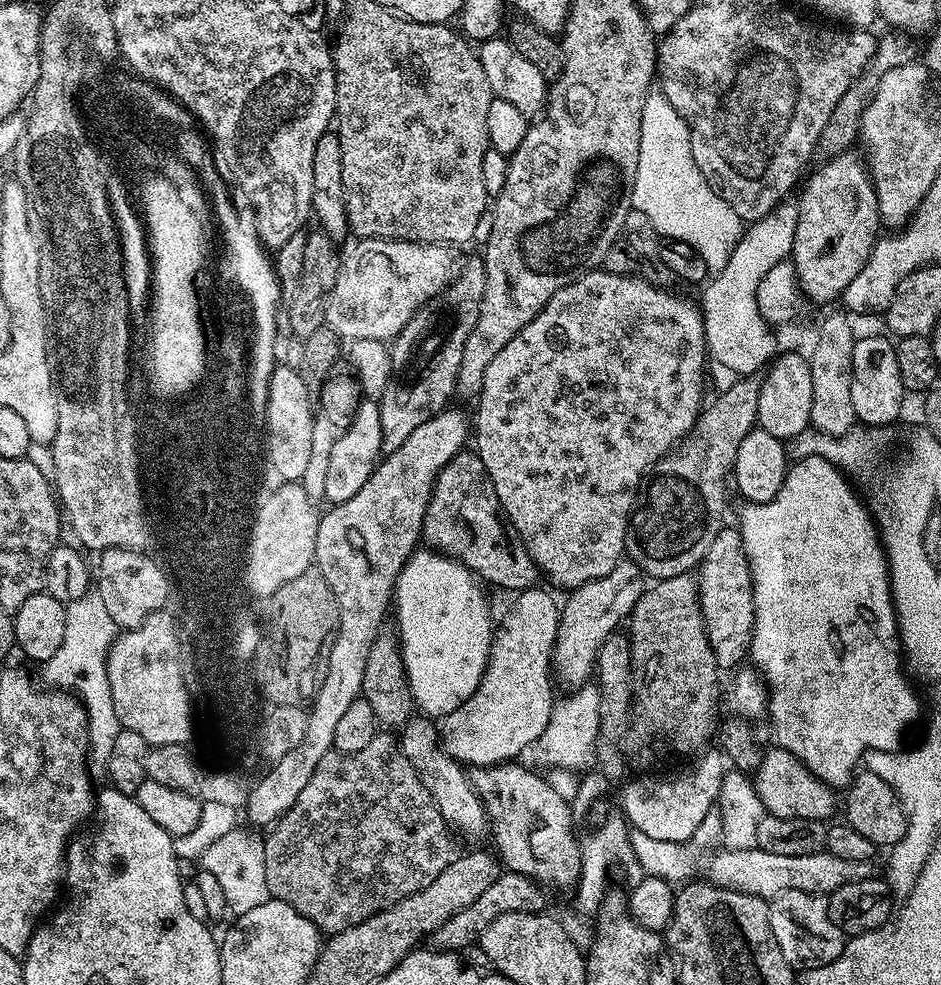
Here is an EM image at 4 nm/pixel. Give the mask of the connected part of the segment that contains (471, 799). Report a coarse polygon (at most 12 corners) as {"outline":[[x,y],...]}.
{"outline":[[416,714],[400,751],[468,840],[490,825],[469,773],[441,747],[437,725]]}

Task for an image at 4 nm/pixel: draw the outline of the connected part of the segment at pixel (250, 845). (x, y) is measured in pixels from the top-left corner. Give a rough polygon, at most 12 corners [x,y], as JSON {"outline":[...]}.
{"outline":[[247,827],[222,834],[201,869],[233,917],[269,900],[264,842]]}

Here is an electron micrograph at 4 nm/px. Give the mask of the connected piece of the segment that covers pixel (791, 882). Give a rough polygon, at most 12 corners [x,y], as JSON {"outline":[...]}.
{"outline":[[720,850],[707,883],[767,901],[827,894],[874,872],[825,851]]}

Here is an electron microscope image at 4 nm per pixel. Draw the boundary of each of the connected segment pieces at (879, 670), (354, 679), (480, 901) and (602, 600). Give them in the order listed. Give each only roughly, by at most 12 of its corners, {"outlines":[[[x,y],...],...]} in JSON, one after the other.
{"outlines":[[[826,458],[745,503],[775,743],[847,789],[920,716],[888,557]],[[455,406],[321,515],[314,564],[340,630],[302,742],[246,805],[294,806],[361,699],[396,579],[421,543],[436,475],[462,451]],[[507,870],[432,932],[460,954],[502,914],[543,913],[545,889]],[[622,558],[567,593],[551,671],[589,683],[602,642],[631,617],[645,573]]]}

